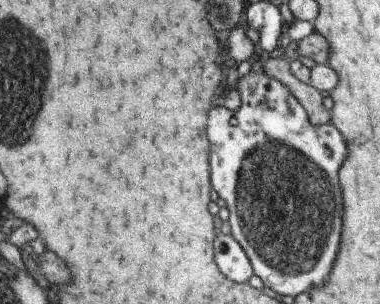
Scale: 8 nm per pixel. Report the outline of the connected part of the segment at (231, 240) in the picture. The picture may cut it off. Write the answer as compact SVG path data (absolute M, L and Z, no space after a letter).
M221 233L217 242L217 262L221 270L231 276L235 282L247 283L253 276L252 266L243 247L235 240L235 235Z

